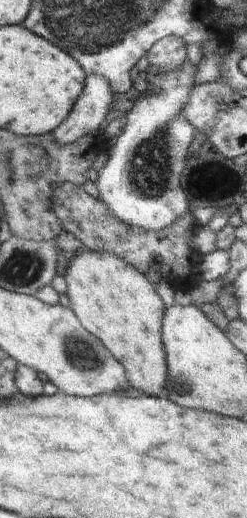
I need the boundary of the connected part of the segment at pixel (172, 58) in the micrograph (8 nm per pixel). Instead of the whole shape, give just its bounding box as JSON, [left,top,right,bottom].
[146,35,187,70]

